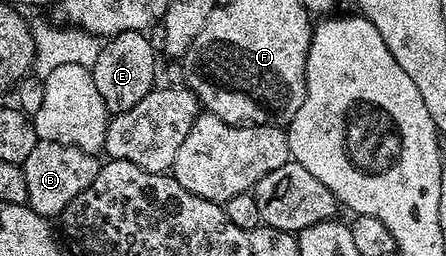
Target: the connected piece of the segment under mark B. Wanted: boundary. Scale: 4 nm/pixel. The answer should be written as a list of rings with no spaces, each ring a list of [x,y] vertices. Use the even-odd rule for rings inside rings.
[[[38,140],[37,146],[31,150],[31,155],[27,155],[23,166],[27,179],[29,208],[46,219],[60,218],[68,204],[87,187],[91,187],[91,183],[95,183],[95,175],[99,175],[102,167],[102,162],[97,160],[94,154],[74,145]]]

